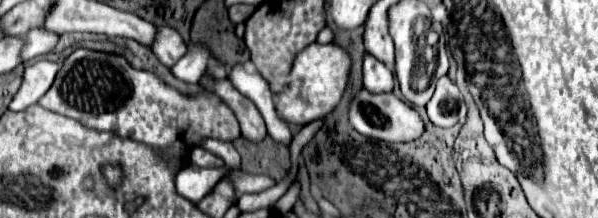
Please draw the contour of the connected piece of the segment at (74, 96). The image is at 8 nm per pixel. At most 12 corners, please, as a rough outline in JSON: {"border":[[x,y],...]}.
{"border":[[77,48],[39,104],[189,152],[261,142],[257,106],[211,60],[187,96],[123,54]]}

